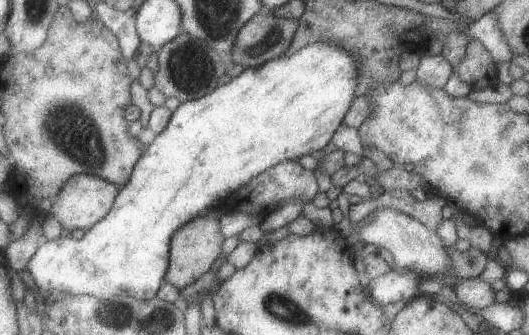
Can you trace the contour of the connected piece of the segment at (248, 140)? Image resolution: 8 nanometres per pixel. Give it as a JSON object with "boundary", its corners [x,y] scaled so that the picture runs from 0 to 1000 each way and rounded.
{"boundary":[[[590,128],[571,140],[552,167],[531,170],[509,179],[491,200],[463,203],[450,227],[439,230],[431,248],[408,260],[405,275],[382,293],[346,304],[327,331],[321,370],[310,394],[297,406],[287,406],[267,475],[257,487],[251,522],[242,549],[225,573],[208,639],[195,651],[180,678],[161,693],[153,713],[144,713],[134,701],[112,704],[104,713],[87,716],[68,749],[55,788],[55,812],[64,836],[66,854],[83,893],[89,896],[102,875],[129,875],[142,881],[174,881],[189,896],[208,896],[231,881],[251,884],[263,893],[285,893],[297,884],[308,848],[316,836],[316,818],[323,797],[323,722],[325,707],[352,666],[359,666],[378,642],[405,636],[418,624],[418,612],[429,591],[478,528],[499,513],[507,499],[526,490],[529,481],[563,478],[571,463],[594,460],[595,448],[609,448],[614,430],[626,421],[629,388],[643,373],[650,337],[658,328],[664,299],[669,293],[671,233],[675,230],[675,194],[660,158],[645,143],[616,128]]]}

